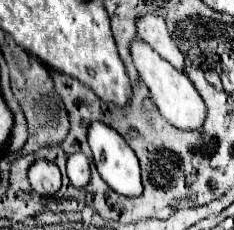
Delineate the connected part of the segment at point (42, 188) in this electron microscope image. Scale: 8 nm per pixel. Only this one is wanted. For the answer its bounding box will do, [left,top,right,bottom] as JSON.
[28,160,62,196]

